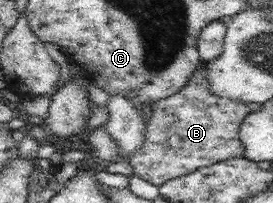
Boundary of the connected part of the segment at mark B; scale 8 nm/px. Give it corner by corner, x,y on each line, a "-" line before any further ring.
206,66
198,67
176,95
159,100
147,112
145,140
126,162
137,176
159,187
170,179
188,175
199,167
206,167
227,159
244,156
239,131
250,113
245,102
227,100
211,92

